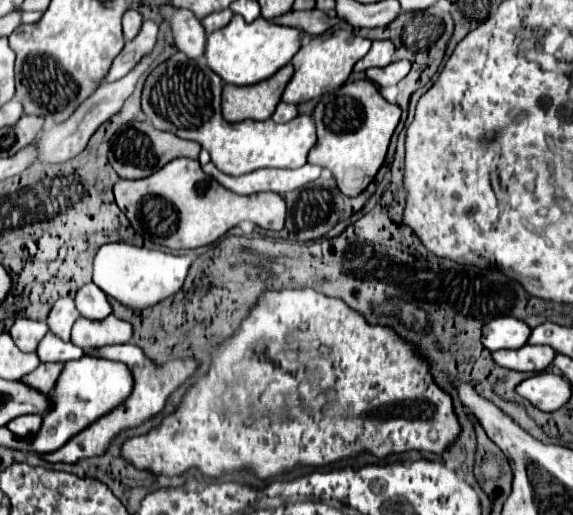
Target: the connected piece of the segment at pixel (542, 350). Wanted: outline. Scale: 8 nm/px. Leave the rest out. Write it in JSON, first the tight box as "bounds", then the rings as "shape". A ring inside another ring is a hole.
{"bounds":[493,345,555,373],"shape":[[[523,345],[517,351],[495,351],[493,361],[505,369],[513,369],[513,371],[529,371],[529,373],[537,373],[537,371],[545,371],[553,357],[555,351],[551,347],[535,347],[535,345]]]}

